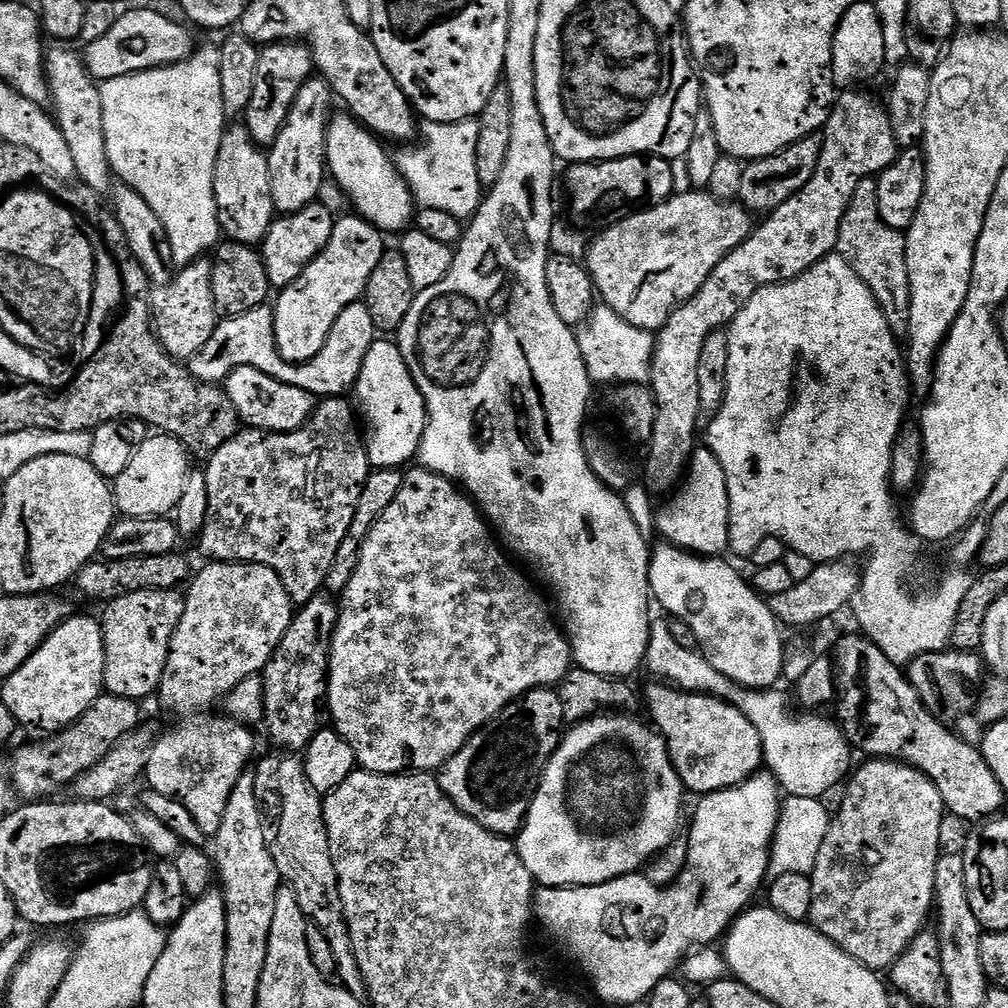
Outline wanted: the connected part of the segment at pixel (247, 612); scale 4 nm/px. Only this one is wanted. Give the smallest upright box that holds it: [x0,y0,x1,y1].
[146,562,294,838]

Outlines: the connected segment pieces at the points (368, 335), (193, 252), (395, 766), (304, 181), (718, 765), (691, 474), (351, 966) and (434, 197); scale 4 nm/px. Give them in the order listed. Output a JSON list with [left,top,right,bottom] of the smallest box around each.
[[190,302,378,398],[100,47,226,266],[328,466,573,776],[267,78,334,213],[648,683,764,794],[655,446,730,557],[258,754,365,997],[395,118,482,222]]

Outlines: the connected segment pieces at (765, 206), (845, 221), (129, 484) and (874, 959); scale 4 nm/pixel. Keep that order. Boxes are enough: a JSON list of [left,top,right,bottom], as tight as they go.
[[739,131,823,214],[836,179,910,338],[114,434,190,516],[807,758,946,970]]

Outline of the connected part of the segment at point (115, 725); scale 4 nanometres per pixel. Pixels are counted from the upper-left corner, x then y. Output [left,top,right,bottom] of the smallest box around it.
[10,694,141,802]

